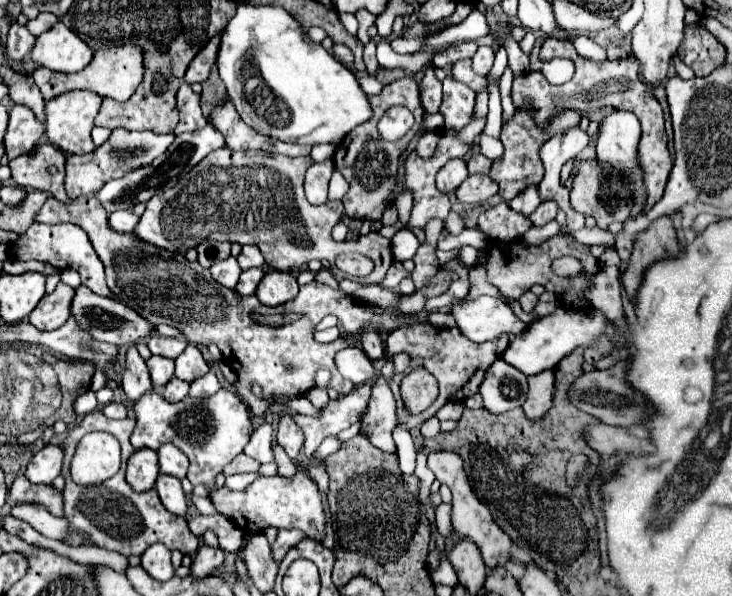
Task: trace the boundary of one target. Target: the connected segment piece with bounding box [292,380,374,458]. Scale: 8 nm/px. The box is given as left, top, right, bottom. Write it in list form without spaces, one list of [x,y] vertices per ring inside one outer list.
[[[374,380],[354,388],[350,394],[330,400],[320,410],[320,416],[304,416],[304,414],[292,416],[292,420],[300,426],[300,430],[304,434],[306,458],[310,458],[316,452],[316,448],[322,444],[322,440],[326,436],[338,434],[360,420],[366,404],[368,404],[372,386],[374,386]]]

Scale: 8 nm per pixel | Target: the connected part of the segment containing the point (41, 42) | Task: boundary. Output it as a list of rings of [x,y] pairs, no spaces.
[[[60,20],[48,32],[40,34],[32,48],[32,60],[56,72],[78,72],[92,56],[92,50]]]

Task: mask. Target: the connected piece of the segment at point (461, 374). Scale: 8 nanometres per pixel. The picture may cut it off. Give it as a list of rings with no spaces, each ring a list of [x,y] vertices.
[[[422,322],[422,324],[414,324],[414,326],[406,326],[406,328],[398,328],[398,330],[390,332],[386,336],[384,344],[386,344],[386,364],[382,366],[382,376],[394,392],[396,406],[398,406],[398,374],[394,374],[394,356],[408,354],[412,358],[412,362],[420,360],[422,366],[438,380],[438,388],[440,388],[438,400],[426,412],[422,412],[418,416],[408,416],[408,414],[402,416],[402,410],[400,410],[400,414],[396,410],[398,426],[414,430],[422,422],[432,418],[444,404],[460,402],[460,400],[466,400],[468,396],[474,396],[478,392],[478,386],[480,386],[480,380],[476,376],[480,372],[486,372],[490,362],[494,362],[494,358],[502,356],[502,352],[508,346],[508,336],[500,336],[500,338],[494,338],[494,340],[488,340],[482,344],[474,344],[468,338],[456,336],[456,328],[436,328],[436,326],[430,326],[428,322]]]

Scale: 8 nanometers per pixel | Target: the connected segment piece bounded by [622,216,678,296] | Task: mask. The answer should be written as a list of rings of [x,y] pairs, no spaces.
[[[670,216],[658,218],[648,230],[636,234],[630,262],[622,274],[622,286],[628,296],[634,296],[634,290],[642,278],[642,270],[646,270],[650,262],[674,254],[678,254],[678,240]]]

